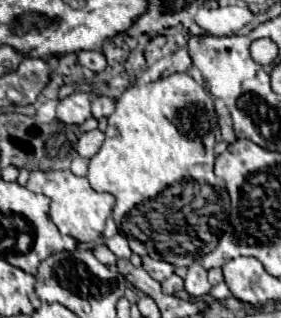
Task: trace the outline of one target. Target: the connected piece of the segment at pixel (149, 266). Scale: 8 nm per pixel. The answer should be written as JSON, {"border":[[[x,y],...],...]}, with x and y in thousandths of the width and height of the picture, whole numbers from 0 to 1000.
{"border":[[[530,802],[502,808],[502,821],[509,821],[509,846],[516,846],[552,884],[587,884],[587,877],[609,871],[616,852],[623,852],[623,840],[601,833],[594,821],[552,821],[552,814],[537,814]]]}

